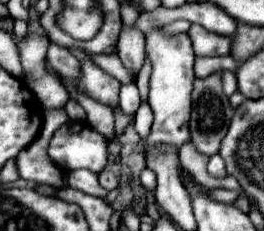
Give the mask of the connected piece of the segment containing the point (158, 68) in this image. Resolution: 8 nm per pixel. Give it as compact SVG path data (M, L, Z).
M152 30L146 34L146 52L152 60L152 76L150 76L150 94L148 94L148 104L152 106L154 112L154 122L150 128L150 134L146 138L140 138L138 152L146 156L150 148L158 148L160 144L170 144L172 148L180 150L182 144L190 142L190 132L188 132L188 122L190 122L190 94L194 88L194 52L192 52L192 42L188 34L178 34L172 38L166 38L160 34L160 30Z

